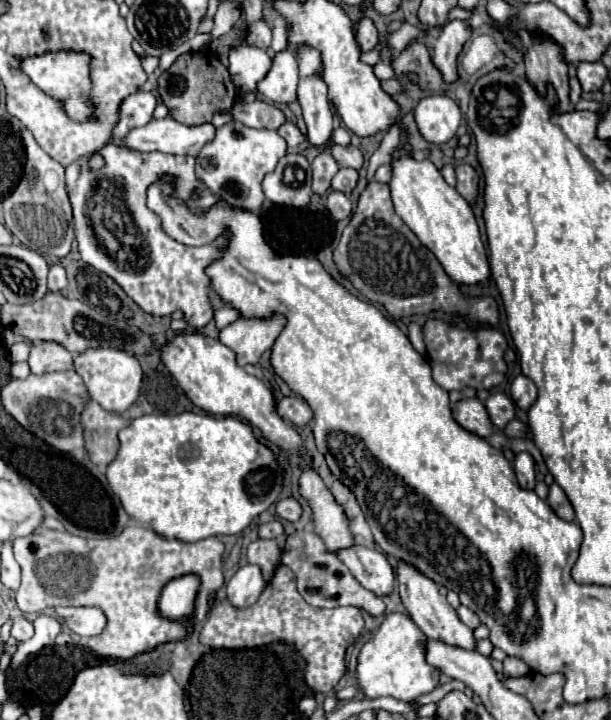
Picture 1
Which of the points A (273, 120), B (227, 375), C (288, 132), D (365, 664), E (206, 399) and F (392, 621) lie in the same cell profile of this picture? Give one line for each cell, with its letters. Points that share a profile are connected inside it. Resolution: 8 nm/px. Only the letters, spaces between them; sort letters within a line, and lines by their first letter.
A
B E
C
D F

